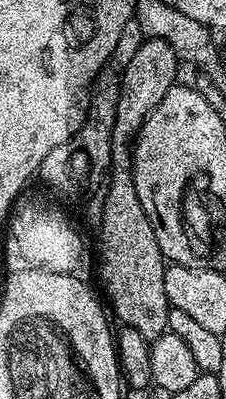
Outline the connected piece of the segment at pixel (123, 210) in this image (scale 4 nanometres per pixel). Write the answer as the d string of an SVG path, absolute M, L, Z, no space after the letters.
M161 38L144 39L143 45L132 54L119 76L119 97L115 107L115 121L111 135L111 181L105 196L104 213L97 225L99 232L99 258L97 254L97 276L103 279L107 287L107 296L111 299L110 311L120 325L137 330L148 342L155 340L162 332L167 331L167 313L169 305L165 294L165 257L157 246L157 234L153 234L153 226L141 206L141 198L137 198L137 186L131 177L131 158L133 155L132 141L141 130L145 118L155 109L157 102L169 94L171 87L177 83L181 63L175 56L174 48Z

